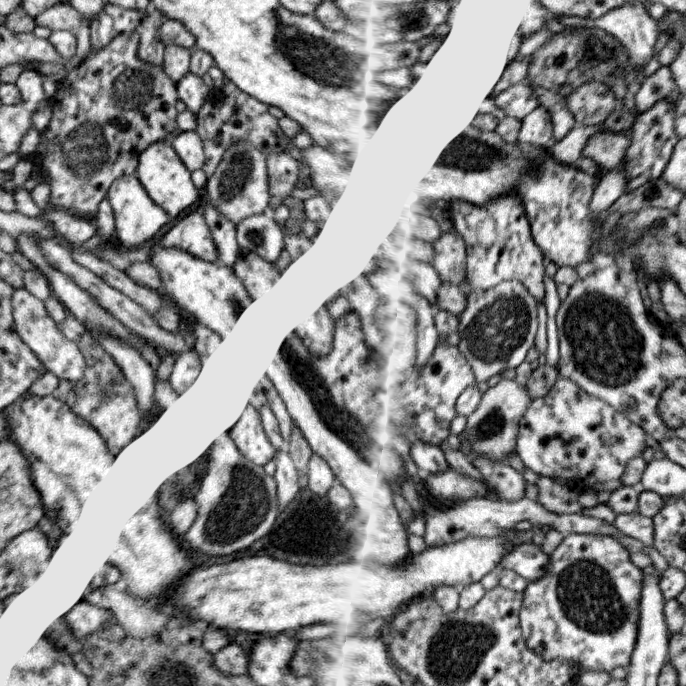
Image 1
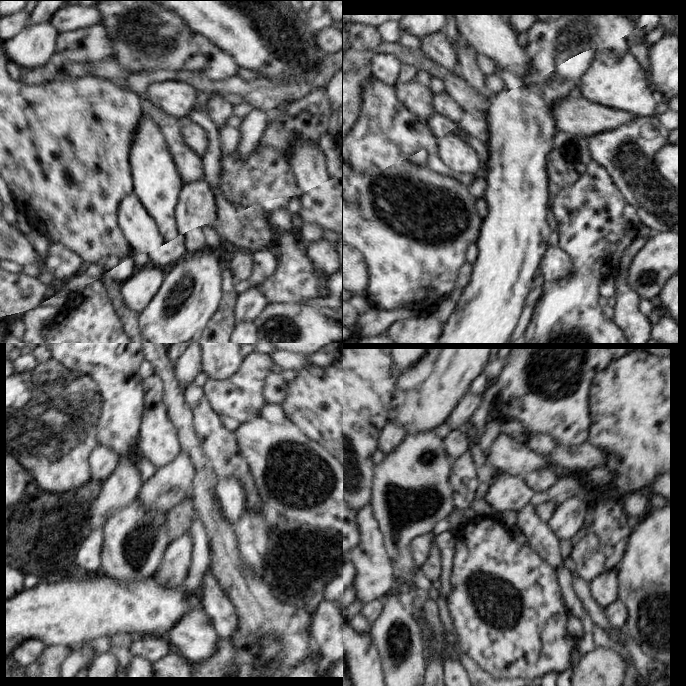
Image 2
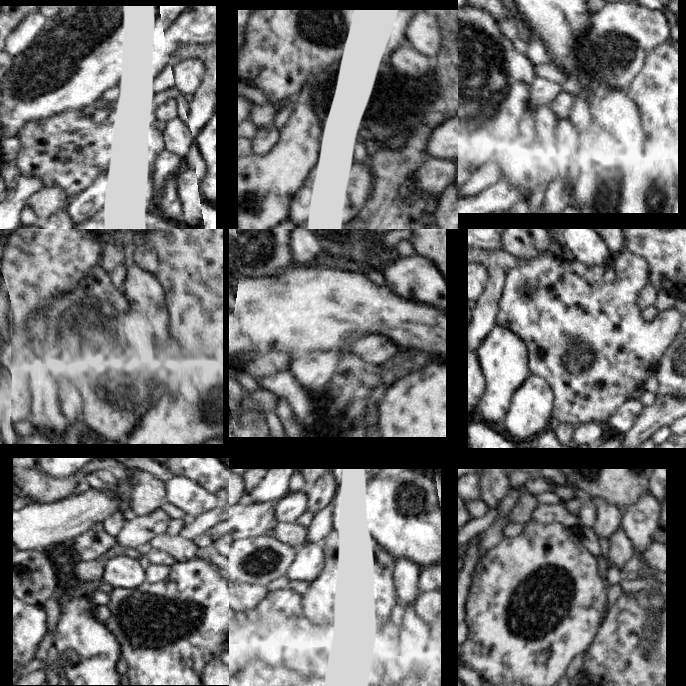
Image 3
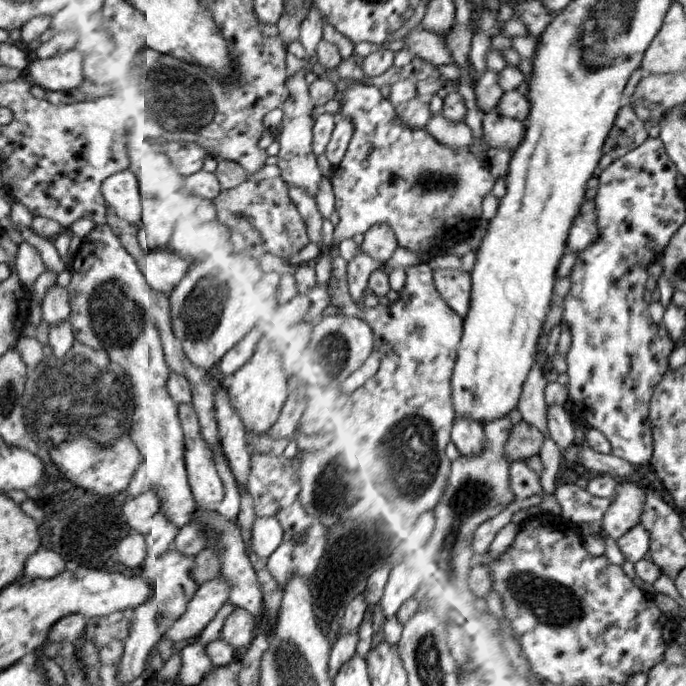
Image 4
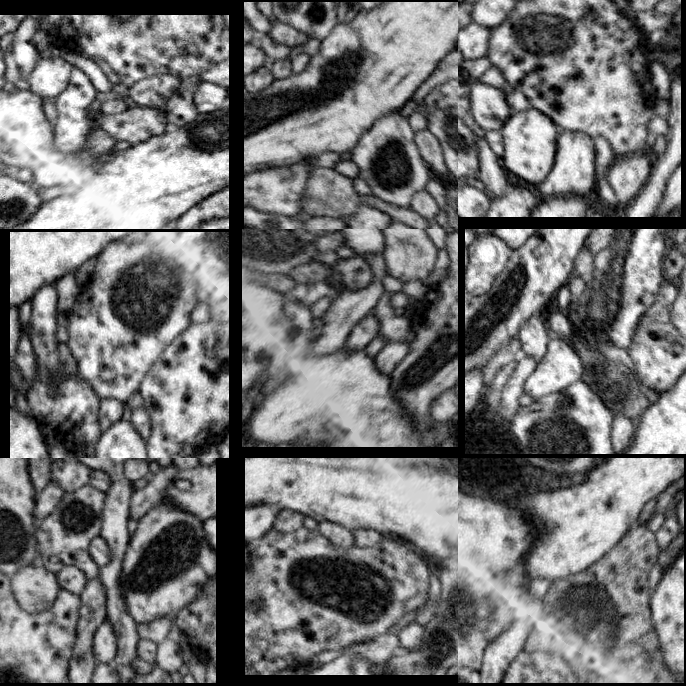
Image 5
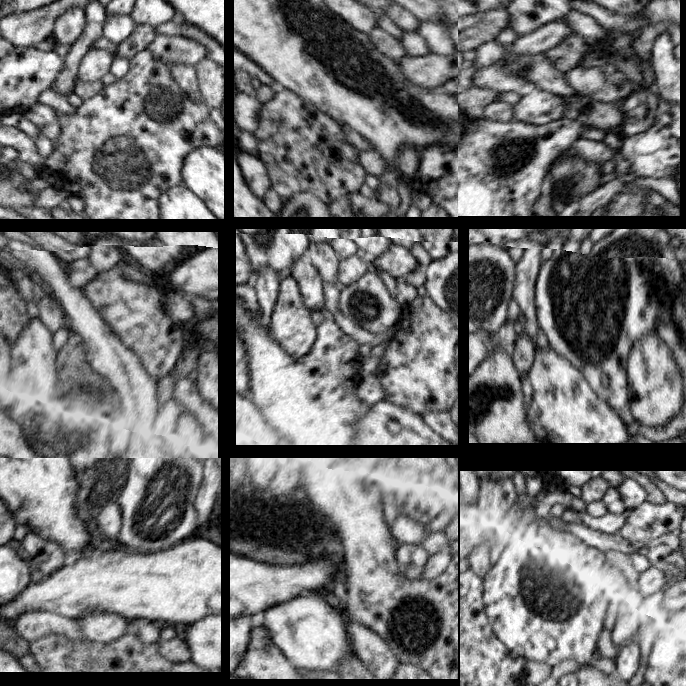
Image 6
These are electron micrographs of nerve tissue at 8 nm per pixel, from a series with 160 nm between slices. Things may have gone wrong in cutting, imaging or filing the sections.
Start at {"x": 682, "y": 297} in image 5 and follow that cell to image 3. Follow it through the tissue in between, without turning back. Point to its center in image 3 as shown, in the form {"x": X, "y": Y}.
{"x": 143, "y": 291}

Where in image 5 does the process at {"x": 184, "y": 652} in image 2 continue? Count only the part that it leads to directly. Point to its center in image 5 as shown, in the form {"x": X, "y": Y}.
{"x": 498, "y": 655}

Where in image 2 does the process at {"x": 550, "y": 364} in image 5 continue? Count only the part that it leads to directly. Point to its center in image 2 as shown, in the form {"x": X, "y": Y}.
{"x": 156, "y": 438}

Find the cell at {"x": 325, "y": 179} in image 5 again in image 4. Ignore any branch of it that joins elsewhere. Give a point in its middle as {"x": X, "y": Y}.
{"x": 379, "y": 241}

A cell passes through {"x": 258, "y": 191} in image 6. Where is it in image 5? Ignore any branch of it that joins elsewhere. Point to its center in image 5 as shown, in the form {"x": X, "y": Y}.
{"x": 490, "y": 105}

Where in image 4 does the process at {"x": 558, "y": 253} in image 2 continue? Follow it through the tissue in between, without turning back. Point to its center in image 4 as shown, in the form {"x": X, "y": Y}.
{"x": 581, "y": 232}

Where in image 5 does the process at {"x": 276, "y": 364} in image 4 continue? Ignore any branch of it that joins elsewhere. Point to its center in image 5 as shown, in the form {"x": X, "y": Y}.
{"x": 489, "y": 256}

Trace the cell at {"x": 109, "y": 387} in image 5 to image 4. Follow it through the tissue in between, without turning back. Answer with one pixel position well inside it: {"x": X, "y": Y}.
{"x": 615, "y": 357}

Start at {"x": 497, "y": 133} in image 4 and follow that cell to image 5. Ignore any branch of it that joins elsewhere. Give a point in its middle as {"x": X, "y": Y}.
{"x": 211, "y": 98}

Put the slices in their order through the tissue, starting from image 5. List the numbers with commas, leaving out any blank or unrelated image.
5, 1, 6, 3, 2, 4

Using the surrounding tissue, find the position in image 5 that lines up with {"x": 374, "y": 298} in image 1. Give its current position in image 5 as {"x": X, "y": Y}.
{"x": 442, "y": 239}

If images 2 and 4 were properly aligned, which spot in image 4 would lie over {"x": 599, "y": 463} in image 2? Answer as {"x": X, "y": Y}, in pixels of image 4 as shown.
{"x": 670, "y": 484}

